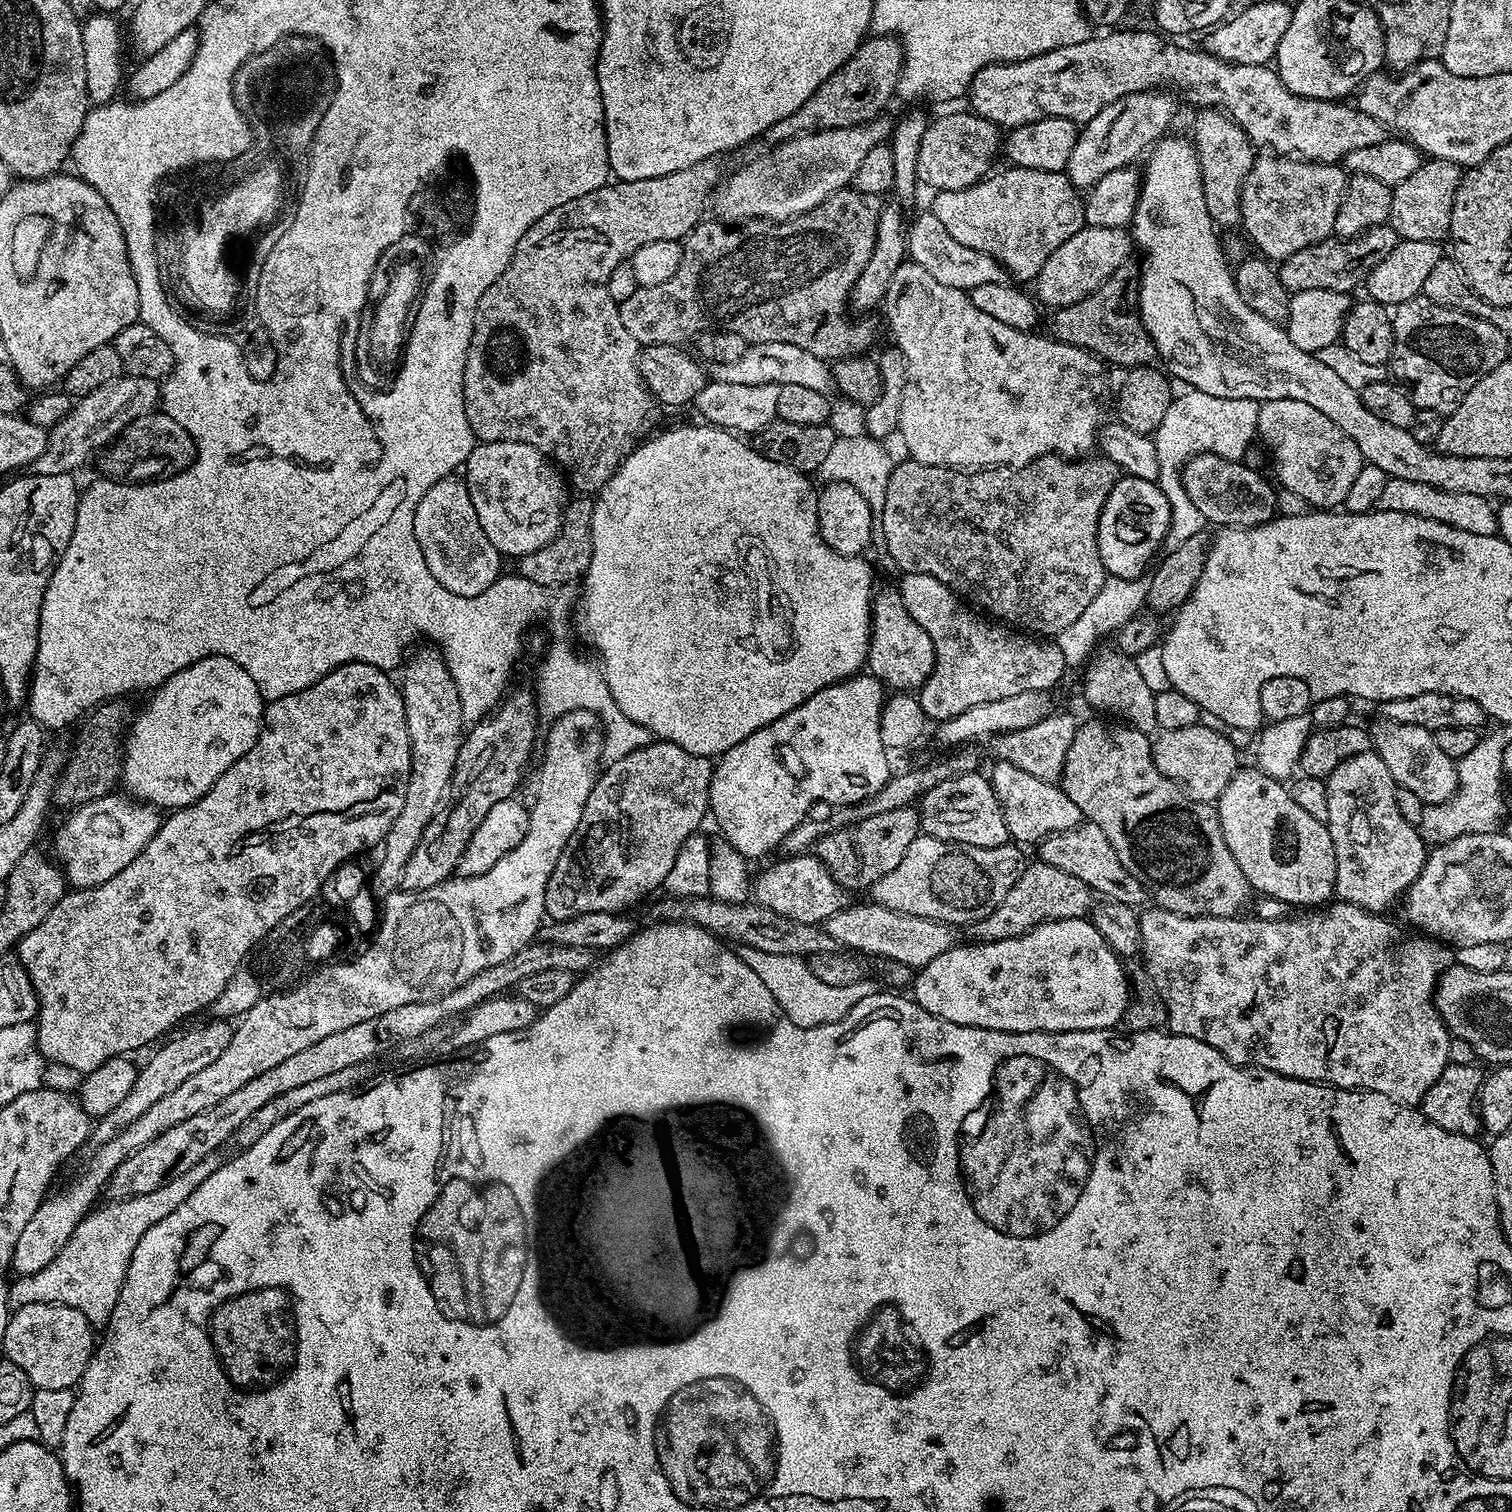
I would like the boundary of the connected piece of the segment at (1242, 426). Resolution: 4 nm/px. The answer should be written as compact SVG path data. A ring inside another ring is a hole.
M1193 391L1182 398L1172 398L1162 422L1154 433L1156 451L1161 454L1186 454L1213 452L1227 460L1243 461L1248 440L1244 436L1257 435L1256 414L1253 401L1234 398L1214 398L1210 394Z

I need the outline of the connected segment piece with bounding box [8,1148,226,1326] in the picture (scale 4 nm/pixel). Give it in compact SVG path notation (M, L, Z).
M219 1148L206 1154L206 1158L202 1158L202 1162L197 1162L192 1169L186 1170L186 1174L178 1174L178 1178L170 1178L166 1186L150 1190L150 1194L104 1202L95 1210L89 1211L84 1221L74 1230L70 1242L62 1246L62 1254L58 1254L58 1258L54 1258L50 1266L42 1266L42 1270L29 1276L16 1276L9 1283L9 1305L18 1309L47 1300L82 1310L82 1314L86 1314L86 1318L94 1326L107 1325L124 1285L134 1246L138 1246L138 1238L142 1238L142 1234L146 1234L146 1230L150 1230L154 1222L162 1222L166 1214L178 1210L178 1206L186 1202L186 1198L190 1198L197 1186L206 1182L206 1178L210 1178L210 1174L214 1174L214 1170L218 1170L225 1159L225 1149Z

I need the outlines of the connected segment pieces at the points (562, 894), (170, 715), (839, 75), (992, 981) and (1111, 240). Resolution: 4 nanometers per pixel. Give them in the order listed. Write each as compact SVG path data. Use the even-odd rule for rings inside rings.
M668 740L649 742L626 758L613 759L612 764L596 777L594 790L586 798L578 830L566 842L550 882L546 882L546 906L549 921L578 918L578 914L599 912L627 913L647 892L661 887L682 849L682 844L693 833L701 831L700 823L709 815L710 782L713 761L706 756L690 754L682 746L674 746Z
M207 656L186 666L186 670L178 670L178 674L171 676L148 698L148 705L135 713L122 745L122 788L124 786L123 791L129 797L160 810L189 808L198 802L202 794L254 746L264 722L266 700L260 686L238 662L225 656Z
M869 35L843 64L790 118L778 122L777 133L785 137L799 136L801 132L818 132L822 128L845 128L875 120L896 96L896 84L904 70L904 47L894 36Z
M1091 919L1048 920L1045 924L1034 926L1026 934L1014 938L1002 938L998 942L967 943L957 943L956 947L946 950L946 954L938 954L938 958L934 958L925 968L921 968L915 973L910 992L916 1003L922 1006L922 1010L926 1010L938 1018L946 1018L946 1022L958 1022L962 1026L989 1028L999 1032L1073 1032L1074 1030L1115 1029L1123 1021L1130 991L1128 972L1120 965L1123 964L1121 957L1117 956L1116 951L1109 946L1106 938L1102 938L1102 934L1098 934Z
M1089 224L1080 228L1074 238L1066 238L1066 242L1062 242L1062 246L1058 246L1058 250L1046 258L1046 266L1042 266L1034 281L1035 299L1044 308L1046 306L1048 310L1055 310L1094 294L1094 290L1098 290L1098 286L1102 286L1102 282L1106 282L1106 278L1110 278L1118 266L1127 263L1133 248L1131 233L1123 227L1107 228Z

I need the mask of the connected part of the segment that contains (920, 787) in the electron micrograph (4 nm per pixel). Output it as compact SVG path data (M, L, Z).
M976 746L959 747L953 756L946 756L942 760L936 760L933 764L924 764L921 768L912 768L909 772L893 775L891 780L886 782L886 786L882 786L882 790L878 790L878 794L874 794L870 798L866 798L857 804L845 804L836 806L831 809L832 812L828 816L828 820L812 820L813 818L805 818L798 826L794 826L794 830L790 830L790 834L786 834L782 845L783 851L788 854L804 854L809 850L815 849L817 840L824 835L825 832L831 832L834 828L845 828L848 824L854 822L862 822L862 818L870 818L874 814L882 814L885 810L898 810L915 805L922 796L926 795L930 790L934 790L934 786L938 786L938 782L946 782L955 776L961 776L967 772L975 772L981 766L980 752Z

